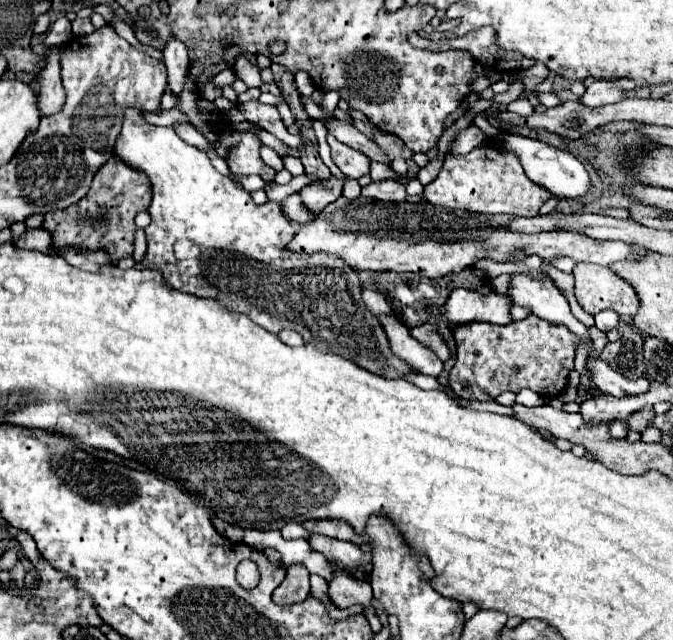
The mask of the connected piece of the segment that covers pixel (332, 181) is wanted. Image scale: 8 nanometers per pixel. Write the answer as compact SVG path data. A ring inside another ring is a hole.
M329 177L325 181L317 181L317 183L311 183L307 187L303 187L299 193L301 193L301 199L303 199L303 205L313 211L313 213L319 213L323 211L329 203L337 201L343 193L343 179L341 177Z

